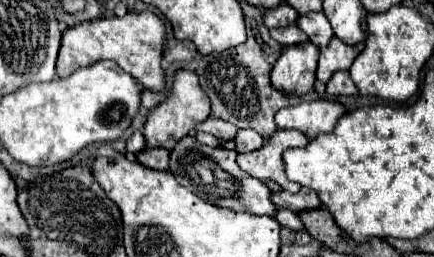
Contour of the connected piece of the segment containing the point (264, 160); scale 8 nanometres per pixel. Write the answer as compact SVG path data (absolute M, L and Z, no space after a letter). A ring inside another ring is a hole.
M277 129L263 143L261 149L255 149L251 153L239 153L237 155L237 163L249 175L253 175L253 177L257 177L261 181L263 179L273 179L285 191L295 193L295 191L301 189L301 185L287 179L285 163L283 163L283 151L291 149L291 147L305 147L307 143L309 143L309 139L303 133L299 133L299 131Z

